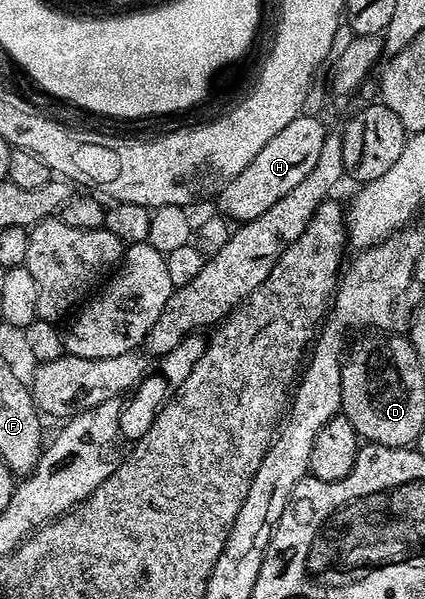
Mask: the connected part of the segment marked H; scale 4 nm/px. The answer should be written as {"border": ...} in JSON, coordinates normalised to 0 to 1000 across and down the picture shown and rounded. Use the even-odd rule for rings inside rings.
{"border":[[[706,194],[671,207],[671,214],[661,214],[661,220],[652,220],[652,227],[642,227],[642,234],[633,234],[633,240],[624,240],[605,260],[595,260],[588,274],[513,319],[513,356],[544,367],[555,364],[562,374],[593,371],[614,361],[614,354],[642,347],[642,341],[652,341],[671,321],[689,321],[689,314],[699,314],[699,307],[708,307],[708,301],[736,287],[736,274],[746,274],[746,260],[755,260],[758,240],[774,217],[751,202],[741,194]]]}

